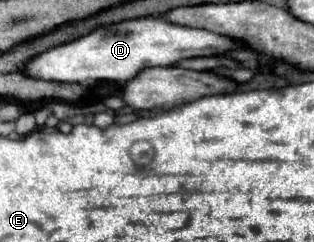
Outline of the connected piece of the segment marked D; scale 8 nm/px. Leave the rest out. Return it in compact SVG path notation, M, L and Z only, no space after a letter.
M142 17L142 19L132 19L132 21L122 21L114 23L108 27L96 27L88 35L82 35L70 43L62 43L58 47L52 47L40 55L34 55L26 65L24 73L34 79L46 79L46 81L60 81L60 83L84 83L88 79L92 81L114 81L114 83L124 83L128 77L136 77L140 69L146 67L170 67L182 59L190 57L210 57L210 55L220 55L228 49L238 49L240 43L234 39L216 35L206 29L190 29L190 27L180 27L162 21L160 17Z

